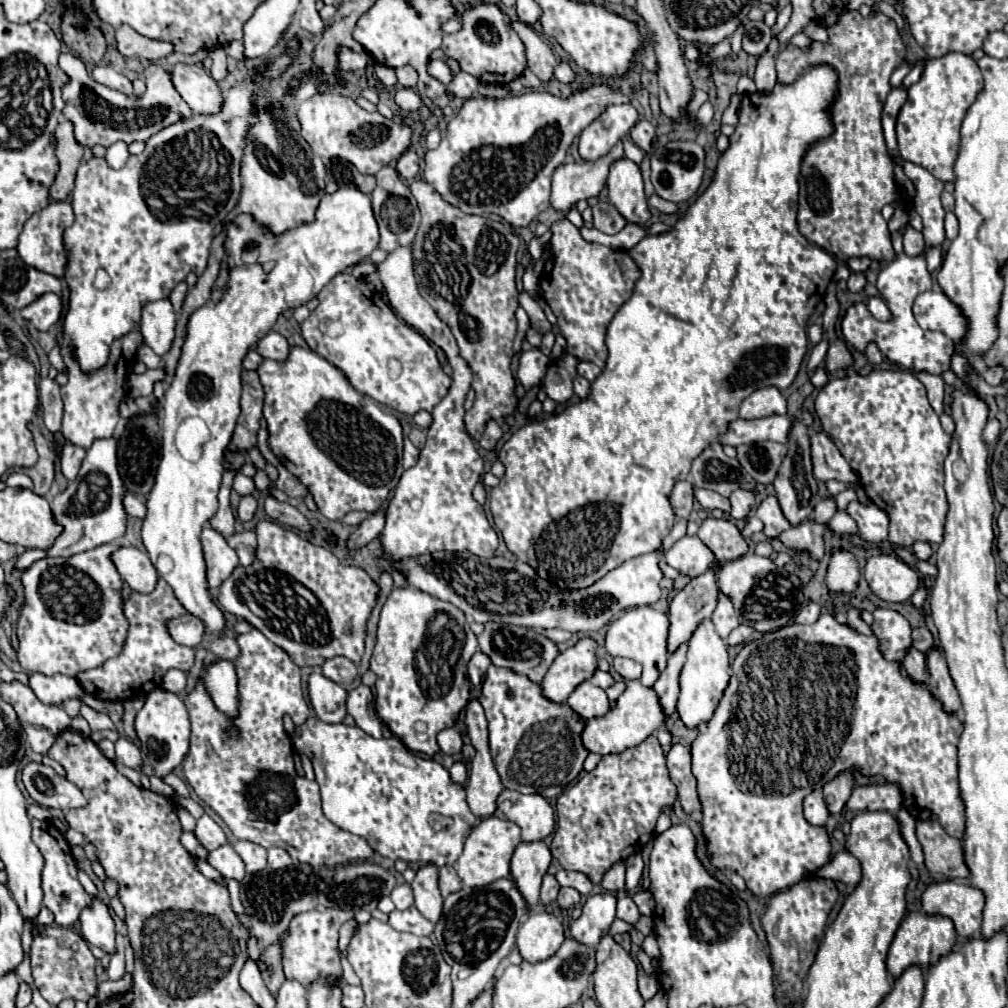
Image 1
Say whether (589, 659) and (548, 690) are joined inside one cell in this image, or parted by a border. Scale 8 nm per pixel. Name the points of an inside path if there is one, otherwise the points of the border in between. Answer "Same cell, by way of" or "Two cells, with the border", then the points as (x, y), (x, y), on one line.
Same cell, by way of (584, 674)

